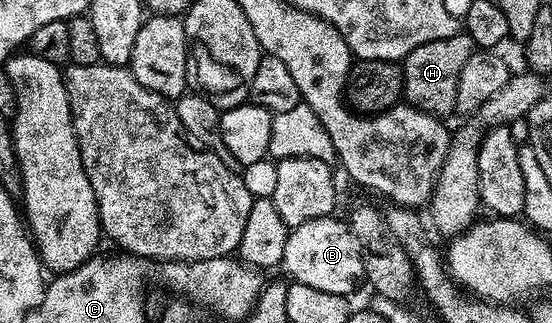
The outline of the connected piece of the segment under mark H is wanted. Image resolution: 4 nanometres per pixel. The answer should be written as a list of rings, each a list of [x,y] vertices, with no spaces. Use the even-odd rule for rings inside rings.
[[[455,32],[450,38],[442,38],[438,42],[426,42],[404,57],[404,95],[403,99],[413,108],[428,112],[432,116],[448,118],[456,112],[458,98],[458,74],[474,51],[472,39],[467,32]]]

